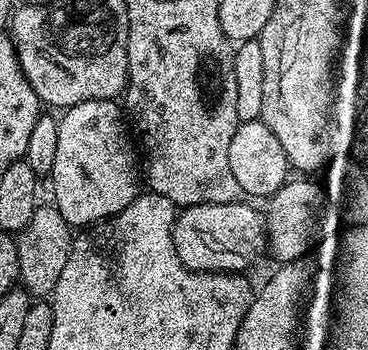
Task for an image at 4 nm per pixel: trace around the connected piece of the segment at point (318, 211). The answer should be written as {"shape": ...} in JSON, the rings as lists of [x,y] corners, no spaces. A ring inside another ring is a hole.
{"shape":[[[313,180],[286,181],[283,187],[279,187],[279,191],[268,198],[267,205],[269,210],[266,208],[263,213],[267,222],[267,253],[277,263],[294,261],[305,256],[316,249],[323,239],[334,236],[343,225],[337,206]]]}

